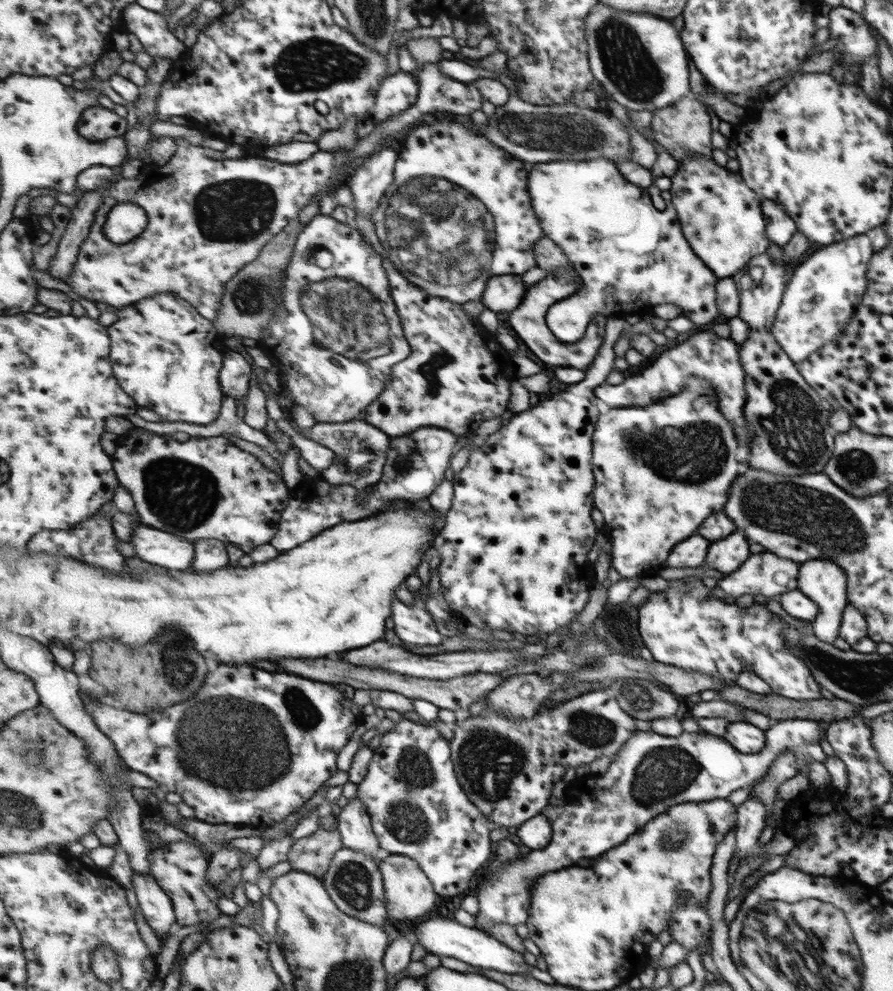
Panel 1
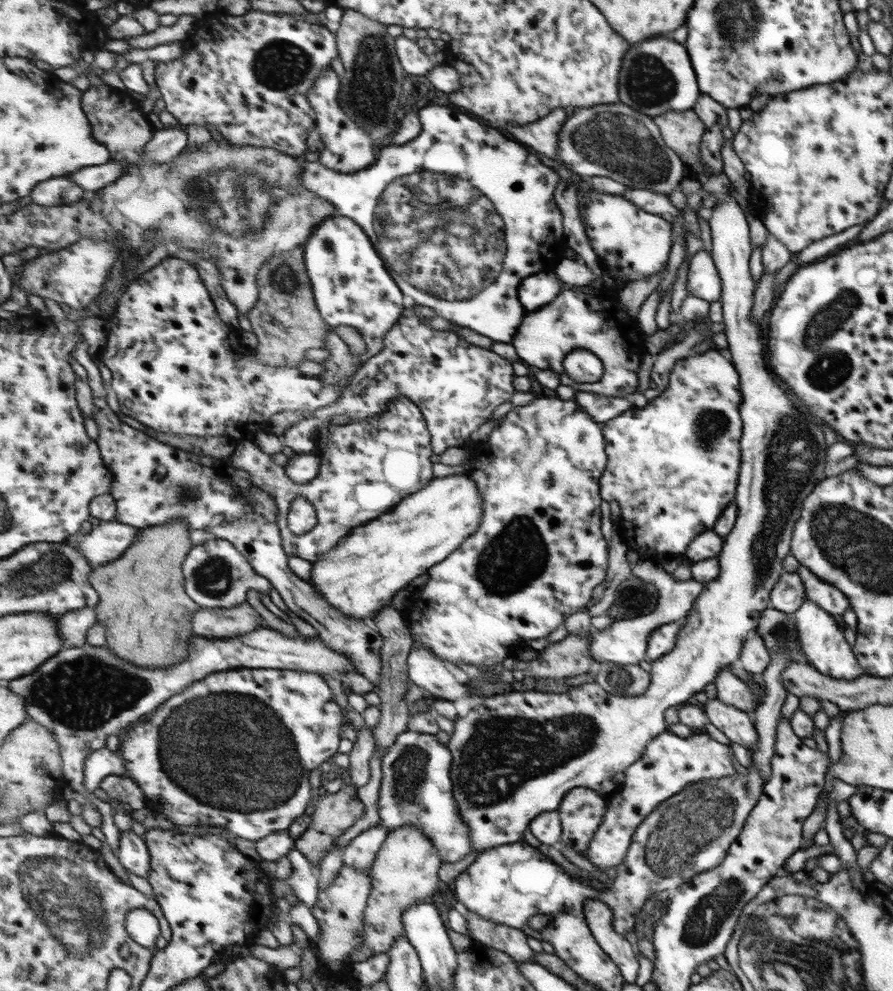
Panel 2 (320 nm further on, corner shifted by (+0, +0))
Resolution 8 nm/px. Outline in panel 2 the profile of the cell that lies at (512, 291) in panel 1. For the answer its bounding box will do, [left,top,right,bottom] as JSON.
[519,274,561,310]

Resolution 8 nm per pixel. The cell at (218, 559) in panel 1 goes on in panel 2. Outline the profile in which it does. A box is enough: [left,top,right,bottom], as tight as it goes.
[183,538,275,609]

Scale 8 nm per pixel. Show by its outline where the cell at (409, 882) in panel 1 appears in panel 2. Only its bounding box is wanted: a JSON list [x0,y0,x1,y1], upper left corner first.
[362,826,443,955]

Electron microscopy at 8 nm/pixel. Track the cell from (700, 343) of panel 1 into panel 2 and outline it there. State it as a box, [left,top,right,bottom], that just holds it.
[575,394,633,423]

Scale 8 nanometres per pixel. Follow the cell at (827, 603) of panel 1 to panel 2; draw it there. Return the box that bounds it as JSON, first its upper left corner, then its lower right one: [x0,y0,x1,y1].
[793,600,864,680]

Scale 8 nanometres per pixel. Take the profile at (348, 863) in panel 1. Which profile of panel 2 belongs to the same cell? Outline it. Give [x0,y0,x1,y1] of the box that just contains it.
[344,824,388,874]

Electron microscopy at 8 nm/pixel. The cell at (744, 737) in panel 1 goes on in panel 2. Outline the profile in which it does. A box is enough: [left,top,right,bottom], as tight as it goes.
[703,698,758,750]

